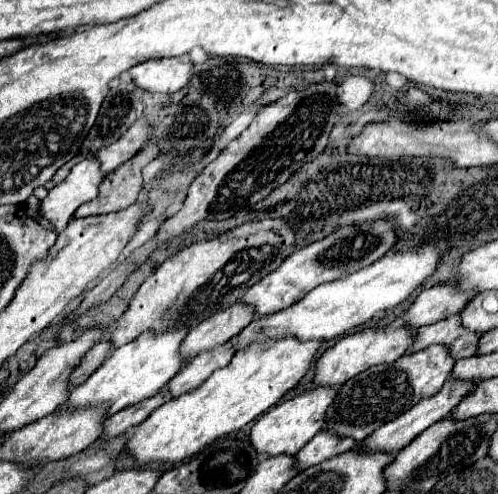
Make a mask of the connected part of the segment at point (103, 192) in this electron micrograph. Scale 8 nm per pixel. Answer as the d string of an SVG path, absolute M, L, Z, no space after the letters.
M147 143L137 155L133 155L125 165L117 167L113 173L109 173L101 187L99 195L81 205L75 213L75 217L87 217L87 215L101 215L101 213L111 213L111 211L121 211L135 203L137 193L143 185L141 179L141 169L149 165L153 159L159 157L159 147L157 143Z

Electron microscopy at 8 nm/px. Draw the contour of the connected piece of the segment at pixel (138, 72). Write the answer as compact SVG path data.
M191 55L181 57L167 57L167 59L153 59L139 63L129 69L137 87L151 91L151 93L175 93L189 83L193 77L193 63Z

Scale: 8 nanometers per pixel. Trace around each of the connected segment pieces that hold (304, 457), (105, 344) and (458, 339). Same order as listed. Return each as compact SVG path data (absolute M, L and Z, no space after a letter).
M321 431L317 433L317 437L313 437L303 449L301 453L297 453L295 457L295 471L301 471L301 469L309 469L313 465L319 465L321 461L325 459L331 459L331 457L337 457L341 453L347 453L355 447L355 441L353 439L339 439L337 435L333 433L327 433L327 431Z
M101 341L101 343L97 343L93 349L89 349L89 351L83 355L81 363L73 369L73 373L71 373L71 377L69 377L71 387L81 385L81 381L85 381L85 379L101 365L101 361L105 361L105 357L109 355L109 351L111 351L111 343L109 343L109 341Z
M451 315L433 325L419 327L419 331L415 331L413 335L413 343L407 349L407 353L417 353L429 345L445 345L449 347L455 359L465 359L475 355L477 339L479 339L479 333L471 333L463 329L459 315Z

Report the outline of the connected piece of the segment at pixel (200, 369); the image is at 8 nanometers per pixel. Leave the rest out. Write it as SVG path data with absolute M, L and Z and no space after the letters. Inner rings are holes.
M229 343L197 355L195 359L185 363L183 369L165 385L165 393L169 393L175 399L175 397L181 397L181 395L197 389L203 381L207 381L207 377L215 369L225 367L233 355L235 355L235 351L229 349Z

